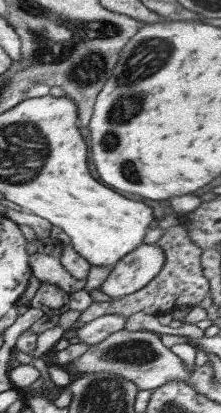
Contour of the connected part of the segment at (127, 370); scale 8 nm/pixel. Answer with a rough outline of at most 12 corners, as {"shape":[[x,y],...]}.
{"shape":[[125,329],[64,367],[122,375],[140,390],[192,374],[158,333]]}

